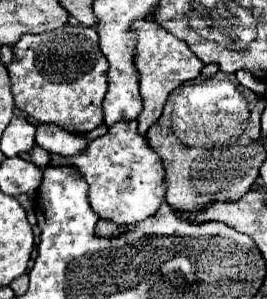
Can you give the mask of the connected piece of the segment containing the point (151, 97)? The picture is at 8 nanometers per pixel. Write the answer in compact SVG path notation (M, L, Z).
M142 19L132 25L132 29L138 33L138 45L136 45L136 69L140 73L140 95L144 101L144 109L138 117L138 131L140 135L146 135L150 125L158 121L162 115L162 107L168 99L168 95L182 85L184 81L192 81L200 75L204 63L190 51L190 47L164 31L154 19Z

